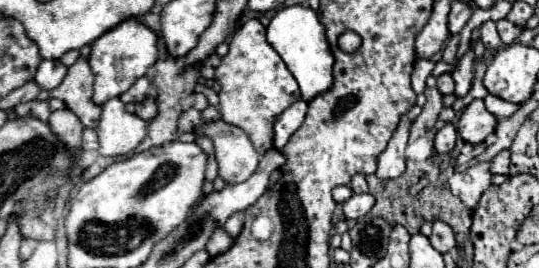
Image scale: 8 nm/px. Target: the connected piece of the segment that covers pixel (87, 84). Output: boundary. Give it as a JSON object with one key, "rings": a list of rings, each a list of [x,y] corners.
{"rings":[[[79,57],[69,69],[63,83],[53,91],[41,91],[36,100],[61,99],[79,117],[83,127],[97,127],[101,107],[91,101],[93,97],[93,73],[89,61]]]}

